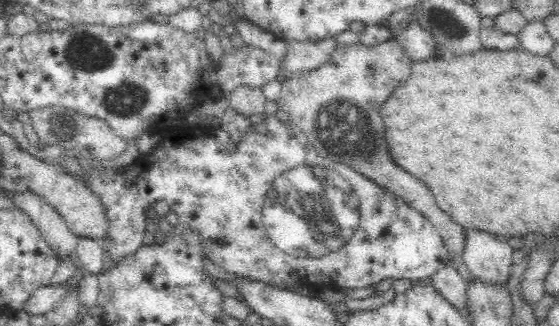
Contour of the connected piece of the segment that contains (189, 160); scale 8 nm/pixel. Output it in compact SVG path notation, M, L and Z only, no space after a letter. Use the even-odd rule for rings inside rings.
M275 115L267 116L266 120L268 122L267 132L259 132L252 128L252 130L242 134L240 140L236 141L222 127L214 124L204 124L202 128L194 128L194 130L180 128L178 134L174 134L170 138L164 138L156 148L154 146L154 150L150 150L147 154L140 154L131 165L123 167L115 175L100 175L96 169L91 171L92 174L88 181L88 186L92 187L92 192L100 197L100 202L104 203L109 219L108 236L105 240L100 240L105 252L110 253L114 258L114 262L116 262L138 249L144 243L143 236L147 232L144 227L146 225L144 211L152 207L152 202L166 200L170 211L178 215L180 224L188 225L188 227L200 231L200 236L204 237L207 257L216 266L224 268L228 274L234 274L239 276L239 278L243 278L243 280L263 282L276 288L294 290L296 285L302 285L310 291L319 290L322 287L334 291L346 288L370 288L377 282L388 280L388 278L390 280L407 278L417 282L421 278L431 277L442 265L451 264L451 260L448 258L448 249L442 237L436 233L435 227L428 221L428 218L424 218L422 213L410 208L407 204L404 204L401 198L396 198L393 194L380 188L375 182L364 178L349 166L327 162L325 158L319 155L314 146L309 143L305 134L292 123L279 121ZM304 210L308 212L309 218L308 216L302 218ZM314 212L322 215L322 218L312 216Z

